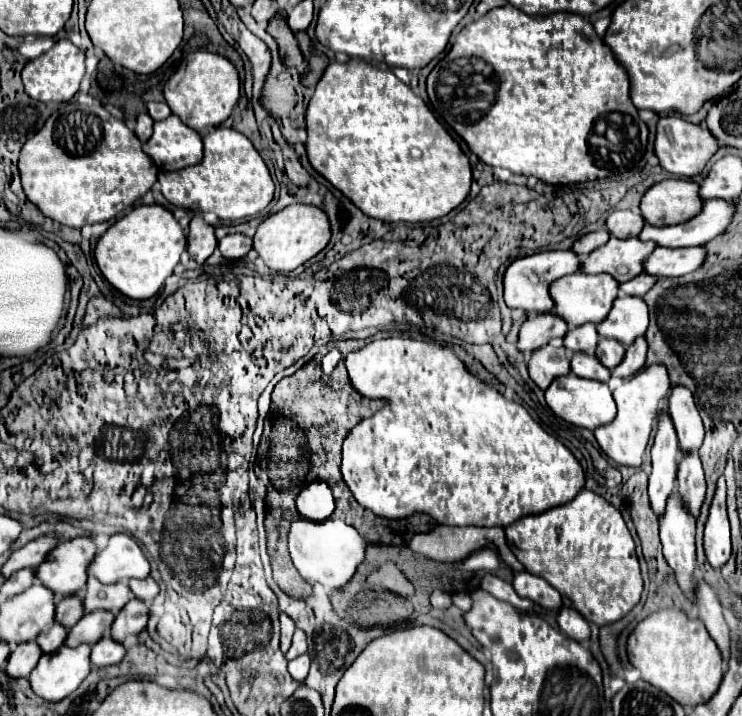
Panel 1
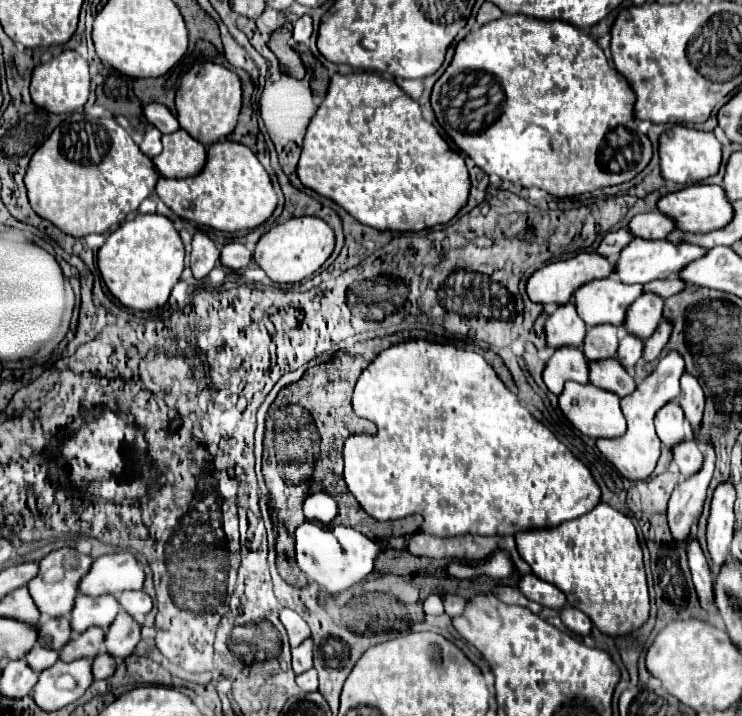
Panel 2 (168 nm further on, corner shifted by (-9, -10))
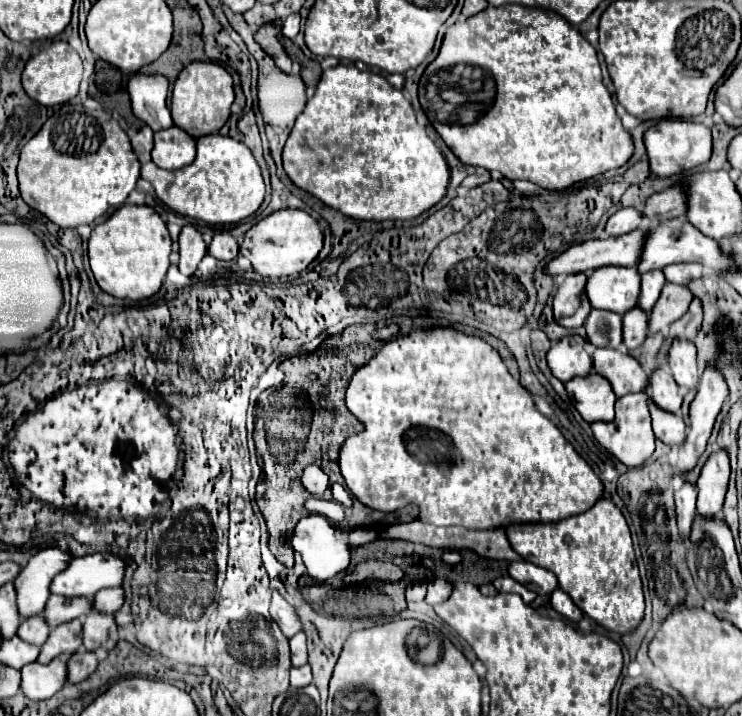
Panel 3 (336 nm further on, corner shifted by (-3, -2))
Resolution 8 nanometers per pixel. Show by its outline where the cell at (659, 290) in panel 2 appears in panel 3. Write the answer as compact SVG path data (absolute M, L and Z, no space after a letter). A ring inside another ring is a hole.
M674 263L670 267L664 267L664 275L672 283L690 283L692 279L698 279L704 275L704 267L698 263Z

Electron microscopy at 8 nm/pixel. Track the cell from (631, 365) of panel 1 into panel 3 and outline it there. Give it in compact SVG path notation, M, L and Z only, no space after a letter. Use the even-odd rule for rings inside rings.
M666 283L660 299L652 307L650 313L650 331L666 331L674 321L678 321L686 311L692 301L692 293L686 285L678 283Z

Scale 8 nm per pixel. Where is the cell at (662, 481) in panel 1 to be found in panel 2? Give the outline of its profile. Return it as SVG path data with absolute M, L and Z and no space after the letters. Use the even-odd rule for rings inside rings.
M670 401L656 413L656 433L668 449L676 447L676 443L680 443L680 439L690 437L688 425L684 421L684 413L682 413L678 401Z

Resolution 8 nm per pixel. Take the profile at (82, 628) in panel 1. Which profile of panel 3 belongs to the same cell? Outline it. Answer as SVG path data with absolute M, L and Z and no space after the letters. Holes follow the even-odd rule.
M72 619L70 623L62 623L54 627L40 647L38 663L50 663L58 655L72 655L82 645L82 623L80 619Z

